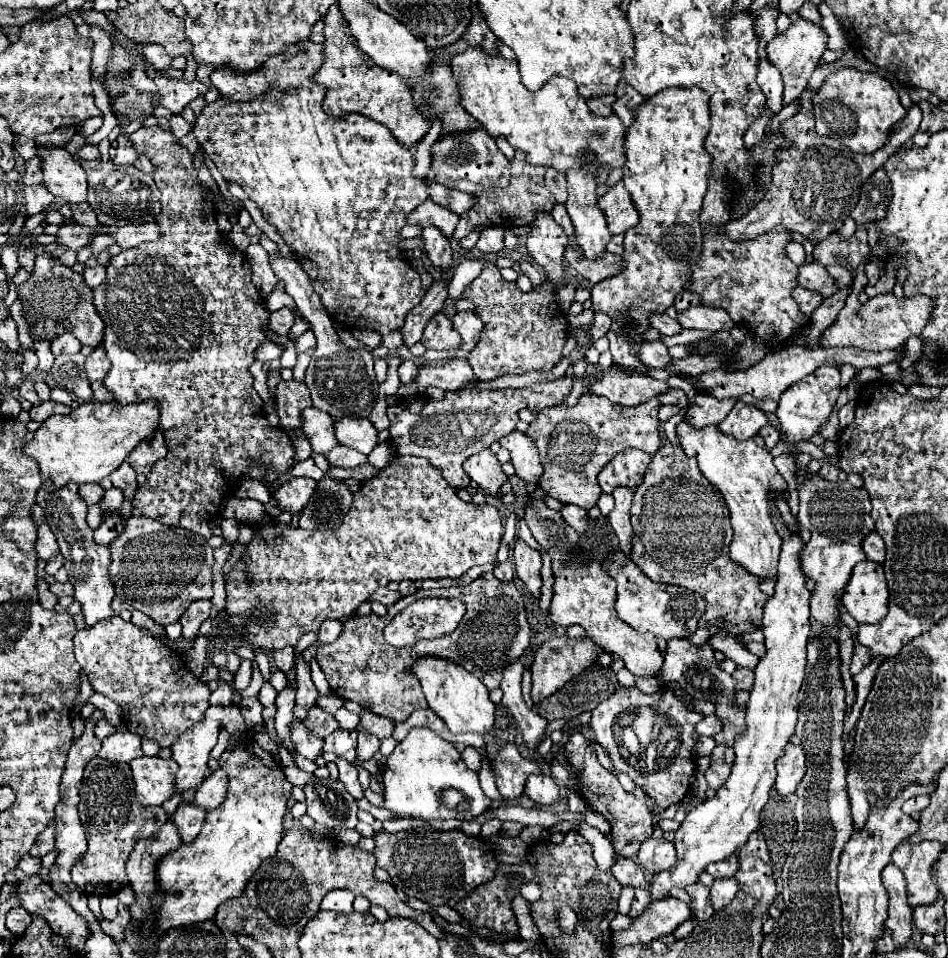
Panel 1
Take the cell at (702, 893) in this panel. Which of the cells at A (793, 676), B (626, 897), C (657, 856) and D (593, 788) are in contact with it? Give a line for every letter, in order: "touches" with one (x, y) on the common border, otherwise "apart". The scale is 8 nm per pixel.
A: touches (691, 884)
B: apart
C: apart
D: apart

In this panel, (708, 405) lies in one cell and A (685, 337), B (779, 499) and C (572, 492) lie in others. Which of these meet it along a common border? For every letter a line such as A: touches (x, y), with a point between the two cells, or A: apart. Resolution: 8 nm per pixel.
A: apart
B: touches (699, 428)
C: apart

